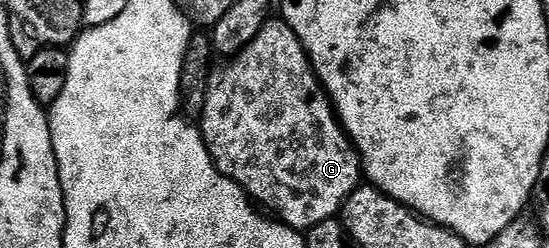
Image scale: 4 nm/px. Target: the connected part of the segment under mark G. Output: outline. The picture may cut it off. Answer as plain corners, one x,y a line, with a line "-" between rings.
268,19
267,24
261,30
261,34
257,34
257,38
253,38
253,42
249,42
249,46
245,46
243,52
228,59
224,64
227,65
220,72
218,69
211,73
211,80
207,84
205,110
201,117
203,141
209,150
209,154
215,159
217,170
221,170
223,176
228,176
233,182
240,184
256,205
262,206
268,213
274,214
282,223
293,229
306,230
326,220
336,219
343,209
343,203
349,198
349,194
353,194
353,190
360,187
361,161
359,153
355,151
352,145
350,136
343,131
343,125
339,123
339,117
335,114
331,97
323,89
319,79
315,77
315,71
311,68
311,60
307,57
307,51
303,48
303,43
297,38
297,34
283,19

